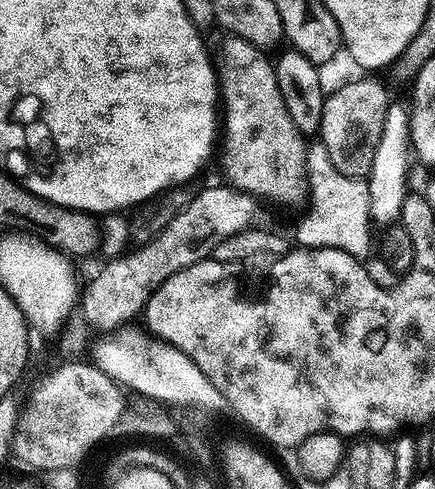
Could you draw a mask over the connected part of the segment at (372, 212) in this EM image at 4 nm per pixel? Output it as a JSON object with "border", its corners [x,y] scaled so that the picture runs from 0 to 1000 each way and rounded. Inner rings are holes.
{"border":[[[910,209],[894,211],[892,223],[887,225],[887,245],[878,249],[878,278],[869,282],[869,294],[860,307],[860,327],[851,339],[851,348],[844,356],[846,372],[846,421],[848,421],[848,444],[857,460],[883,458],[880,462],[901,462],[913,456],[920,448],[920,431],[924,429],[924,413],[929,403],[940,399],[943,384],[938,384],[938,319],[943,327],[943,313],[947,311],[947,256],[943,252],[943,221],[936,211],[910,213]]]}

